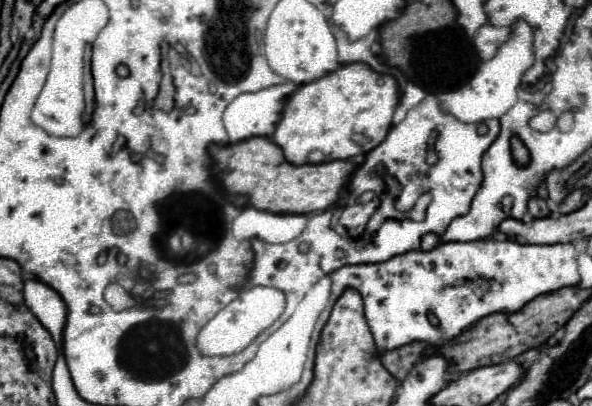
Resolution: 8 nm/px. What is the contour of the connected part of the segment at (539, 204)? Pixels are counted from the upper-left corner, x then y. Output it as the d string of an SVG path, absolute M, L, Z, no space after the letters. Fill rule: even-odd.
M533 196L533 198L529 200L529 214L531 214L533 218L547 218L551 212L549 212L549 206L547 206L547 202L545 202L543 198Z

